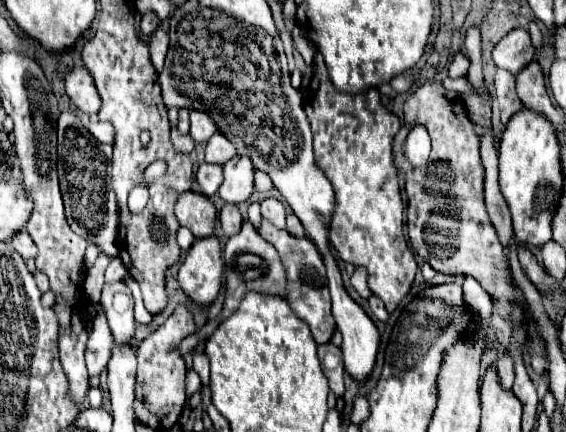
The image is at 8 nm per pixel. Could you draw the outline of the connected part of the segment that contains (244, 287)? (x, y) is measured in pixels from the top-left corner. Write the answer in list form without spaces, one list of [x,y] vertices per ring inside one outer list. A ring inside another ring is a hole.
[[[249,222],[243,224],[241,232],[231,236],[225,244],[225,280],[227,280],[227,298],[225,298],[225,306],[221,310],[221,314],[213,320],[207,322],[198,332],[185,338],[180,344],[180,352],[182,355],[192,353],[195,346],[197,346],[204,338],[211,336],[211,326],[217,328],[219,322],[223,322],[223,318],[229,318],[237,308],[239,302],[245,298],[247,292],[259,292],[259,294],[269,294],[269,296],[283,296],[287,298],[287,272],[283,270],[281,258],[275,250],[275,246],[271,246],[267,240],[263,240]]]

